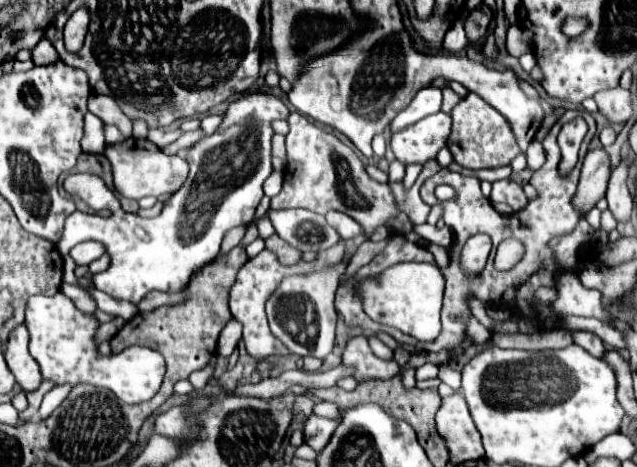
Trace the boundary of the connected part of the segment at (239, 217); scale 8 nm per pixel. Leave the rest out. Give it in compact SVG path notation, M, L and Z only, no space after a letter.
M259 92L257 96L259 104L251 116L227 130L201 138L193 148L189 148L189 176L185 184L171 194L157 218L141 218L125 212L117 196L99 176L69 174L63 184L67 192L81 198L93 210L109 208L113 216L101 218L75 210L67 218L63 238L57 244L61 256L68 255L70 249L81 240L99 240L105 244L107 254L111 254L111 266L109 270L93 276L95 288L133 304L137 304L151 290L183 290L193 272L219 254L223 234L239 224L249 224L255 218L255 210L263 198L263 182L273 172L271 138L275 132L271 122L277 118L287 118L289 108L277 96L269 96L265 92Z

